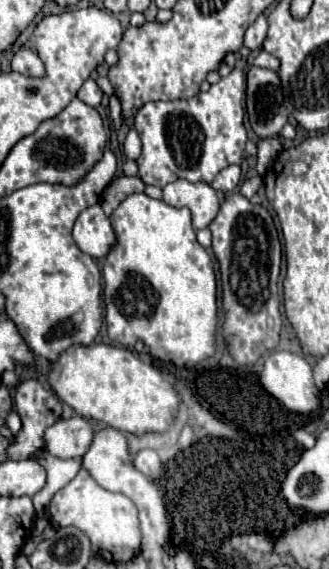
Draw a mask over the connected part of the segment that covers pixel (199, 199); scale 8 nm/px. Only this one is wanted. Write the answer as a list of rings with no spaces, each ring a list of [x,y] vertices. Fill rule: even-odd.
[[[173,181],[163,189],[163,201],[171,207],[187,207],[193,215],[193,227],[205,229],[219,211],[219,199],[211,185]]]

